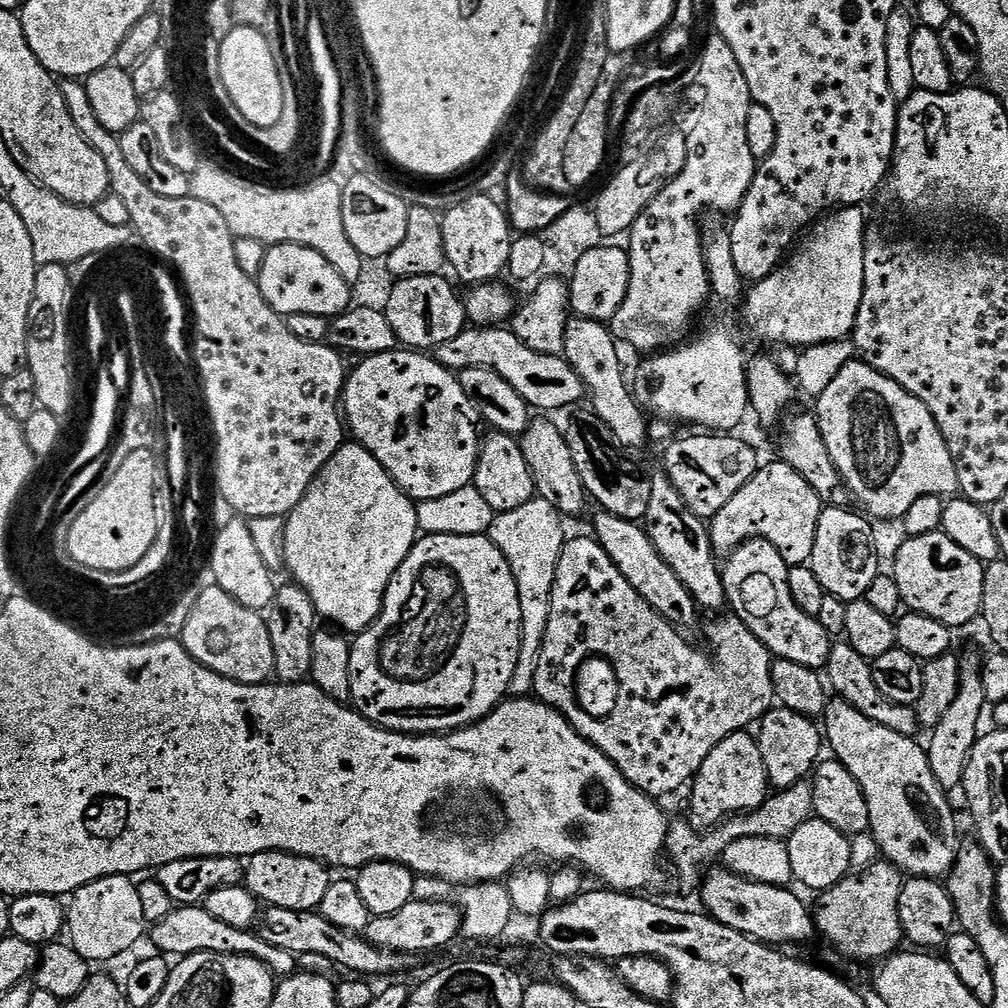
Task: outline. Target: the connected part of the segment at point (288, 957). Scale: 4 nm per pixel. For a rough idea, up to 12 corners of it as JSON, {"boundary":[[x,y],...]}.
{"boundary":[[204,906],[151,925],[157,953],[249,956],[277,977],[331,973],[322,954],[297,957]]}

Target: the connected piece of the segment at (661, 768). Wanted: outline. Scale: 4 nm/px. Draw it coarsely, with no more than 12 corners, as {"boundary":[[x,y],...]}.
{"boundary":[[569,539],[535,699],[653,798],[777,703],[735,614],[724,668],[595,539]]}

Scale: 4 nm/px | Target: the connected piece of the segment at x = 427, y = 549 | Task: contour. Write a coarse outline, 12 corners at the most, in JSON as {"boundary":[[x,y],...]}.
{"boundary":[[487,535],[417,539],[351,645],[373,724],[509,695],[522,610]]}

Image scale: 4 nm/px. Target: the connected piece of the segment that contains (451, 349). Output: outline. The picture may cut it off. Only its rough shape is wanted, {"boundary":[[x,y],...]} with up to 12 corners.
{"boundary":[[469,327],[435,349],[449,370],[490,368],[552,414],[585,399],[567,360],[507,327]]}

